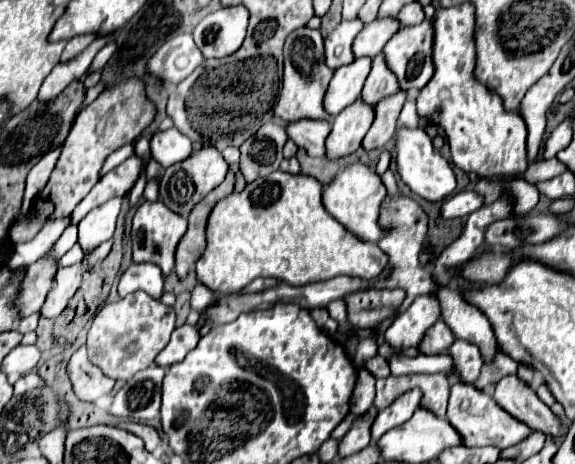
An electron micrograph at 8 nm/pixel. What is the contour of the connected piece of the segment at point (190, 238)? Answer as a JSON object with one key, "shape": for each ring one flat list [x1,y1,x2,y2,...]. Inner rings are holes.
{"shape":[[228,171,226,179,194,207,194,213,190,213,186,237,182,237,182,241,178,245,178,253,176,253,176,273,180,279,186,277,190,267,194,267,196,261,200,259,200,255,204,253,208,215,218,201,222,201,224,197,228,197,234,191,234,183,236,183,234,171]]}

